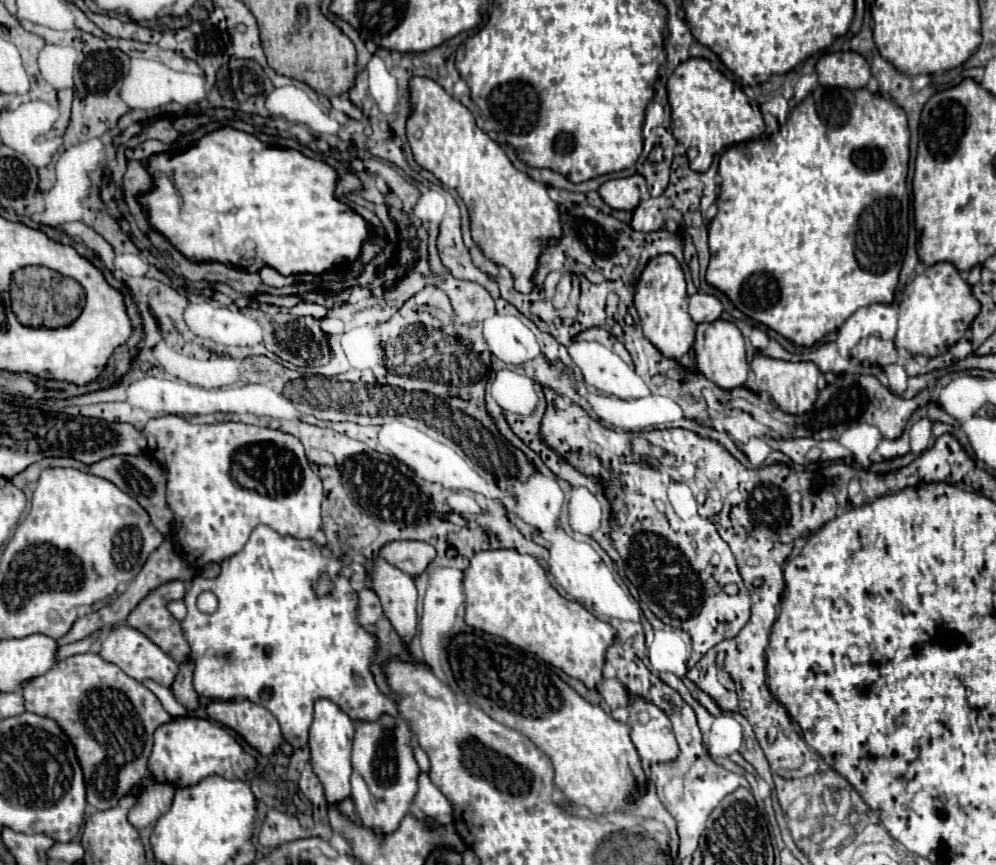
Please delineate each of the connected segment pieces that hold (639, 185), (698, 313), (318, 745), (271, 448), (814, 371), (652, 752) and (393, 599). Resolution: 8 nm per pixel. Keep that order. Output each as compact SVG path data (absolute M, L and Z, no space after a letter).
M634 174L628 178L616 178L604 182L598 192L610 208L616 210L632 210L644 198L646 178L642 174Z
M696 292L694 296L690 296L690 308L688 308L692 320L696 324L700 322L712 322L716 318L720 318L722 314L722 302L714 296L714 294L704 294L704 292Z
M316 700L314 704L314 722L310 726L310 750L312 750L312 770L324 786L326 800L338 804L350 796L350 774L352 774L352 738L354 722L330 700Z
M180 416L148 420L142 434L148 440L152 456L166 468L166 500L176 518L176 544L194 568L202 568L208 562L220 564L224 558L234 556L242 550L250 532L258 524L266 524L278 534L290 534L294 538L314 538L320 530L320 502L324 496L322 480L312 472L302 442L292 434L244 422L190 424Z
M756 354L750 363L750 371L755 375L755 384L749 389L756 393L767 393L780 410L788 414L804 414L814 406L814 400L818 398L818 376L820 370L814 362L786 362L786 360L776 360L768 358L764 354Z
M630 696L632 712L632 742L640 754L640 758L648 764L668 764L678 758L678 742L674 738L668 716L656 708L654 704Z
M376 558L370 566L370 582L384 606L384 616L392 622L394 630L402 638L404 648L408 648L418 632L418 592L412 576L390 566L382 558Z

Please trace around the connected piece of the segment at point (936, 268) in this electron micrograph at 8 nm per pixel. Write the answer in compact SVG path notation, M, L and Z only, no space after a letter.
M938 262L906 286L894 344L912 354L924 354L930 358L938 356L964 336L970 322L978 316L978 310L980 302L974 298L970 284L962 278L956 266L950 262Z

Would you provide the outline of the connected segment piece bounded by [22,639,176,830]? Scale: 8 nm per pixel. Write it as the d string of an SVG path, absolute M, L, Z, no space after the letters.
M99 639L92 646L91 654L80 654L70 656L56 663L45 674L34 678L22 692L26 700L26 710L34 712L44 718L52 718L60 724L60 728L70 736L78 760L84 770L84 780L86 780L86 794L88 794L88 804L92 804L96 810L110 810L118 806L118 802L134 794L136 804L132 806L132 812L128 812L128 822L134 828L146 828L152 822L156 822L164 812L170 810L172 798L174 798L174 786L172 784L162 784L156 778L152 778L148 770L148 758L152 752L152 736L154 728L172 722L172 716L162 708L160 700L144 688L138 680L126 676L116 664L100 659L100 649L102 640Z

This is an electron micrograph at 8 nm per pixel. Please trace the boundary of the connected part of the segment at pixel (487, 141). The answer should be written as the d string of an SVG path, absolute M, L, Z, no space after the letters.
M412 76L408 90L410 116L406 122L406 136L414 160L444 186L458 190L458 196L470 212L474 242L490 260L512 272L518 292L530 292L530 274L534 272L544 242L548 238L558 238L562 232L558 204L550 200L546 184L518 170L500 144L476 126L472 112L460 100L452 98L438 82Z

